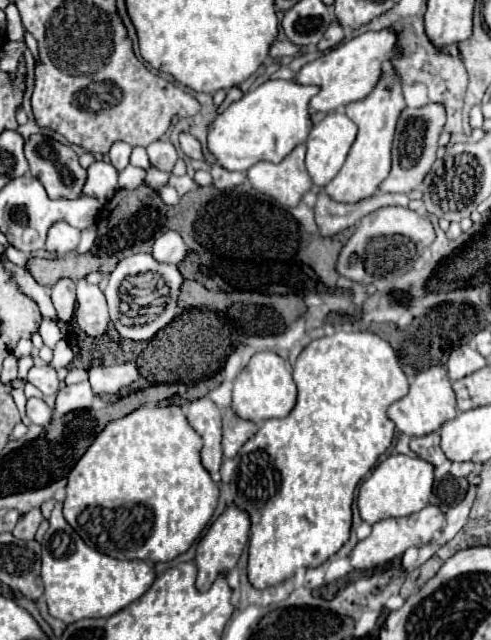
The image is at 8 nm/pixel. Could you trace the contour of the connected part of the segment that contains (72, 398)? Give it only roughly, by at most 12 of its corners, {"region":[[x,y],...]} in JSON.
{"region":[[88,381],[58,391],[56,415],[90,409],[94,397]]}

